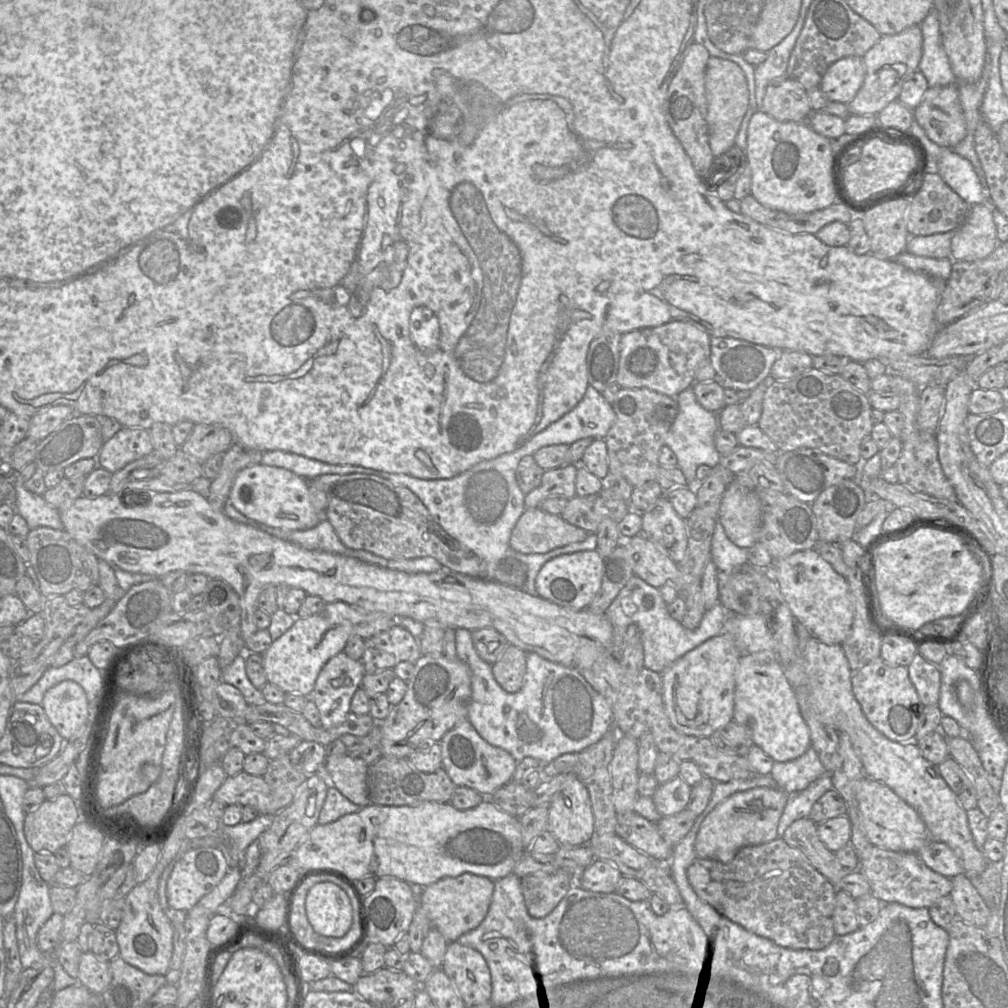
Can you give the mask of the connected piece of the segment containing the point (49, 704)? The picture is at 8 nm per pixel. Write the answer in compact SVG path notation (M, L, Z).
M64 680L47 690L41 706L62 739L67 741L88 719L86 693L72 680Z

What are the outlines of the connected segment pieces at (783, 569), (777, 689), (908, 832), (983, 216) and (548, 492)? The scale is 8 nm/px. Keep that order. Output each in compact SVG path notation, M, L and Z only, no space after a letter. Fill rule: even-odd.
M814 549L802 550L774 560L770 568L794 619L827 645L841 645L854 618L853 596L845 577L838 574Z
M772 651L741 654L735 672L732 721L748 725L754 744L775 762L796 759L811 746L810 731L800 712L796 693Z
M866 776L857 783L856 798L864 834L872 845L891 851L917 853L931 840L916 810L886 784Z
M975 204L970 207L963 223L954 231L950 258L953 261L984 259L999 243L989 205Z
M565 464L559 468L546 470L540 485L525 495L525 508L537 508L550 496L576 496L576 475L579 464Z

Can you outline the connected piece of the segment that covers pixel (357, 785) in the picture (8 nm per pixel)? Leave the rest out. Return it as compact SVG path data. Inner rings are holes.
M325 750L324 776L331 786L334 786L342 795L360 807L368 806L371 803L367 786L367 770L368 765L359 757L352 758L345 754L326 758Z

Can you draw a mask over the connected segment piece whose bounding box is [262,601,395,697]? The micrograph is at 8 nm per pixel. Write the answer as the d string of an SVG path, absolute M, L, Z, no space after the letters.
M342 601L328 603L322 612L308 617L292 616L296 617L295 623L262 653L262 664L268 683L285 693L305 697L311 695L321 669L328 660L344 650L350 637L368 639L395 626L394 616L364 611Z

